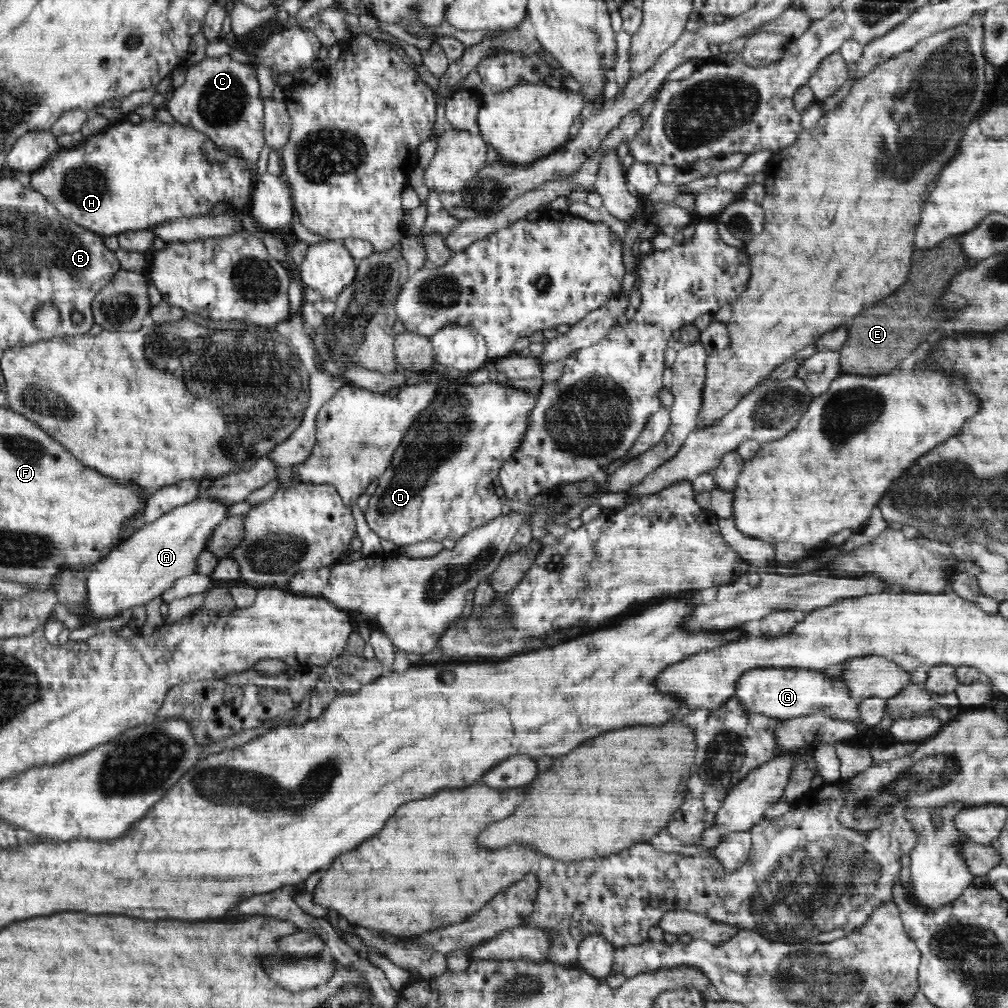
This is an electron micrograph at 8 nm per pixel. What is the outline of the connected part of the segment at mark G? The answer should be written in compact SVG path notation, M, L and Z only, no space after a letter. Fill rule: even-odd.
M754 668L738 678L734 690L736 698L749 712L782 719L794 719L818 713L823 708L832 719L856 723L857 734L862 734L867 726L860 717L860 699L852 699L840 678L830 678L819 670L797 668Z

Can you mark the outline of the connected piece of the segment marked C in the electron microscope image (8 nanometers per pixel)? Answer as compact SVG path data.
M230 55L218 58L204 57L200 63L192 65L187 70L185 82L174 88L172 97L166 106L177 123L198 130L214 142L216 145L224 145L224 149L235 149L248 165L254 165L260 152L264 148L264 103L260 97L260 82L256 77L254 67L246 63L234 61Z

